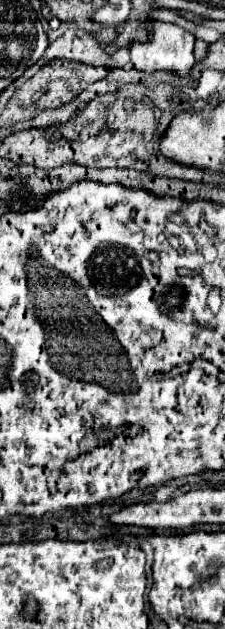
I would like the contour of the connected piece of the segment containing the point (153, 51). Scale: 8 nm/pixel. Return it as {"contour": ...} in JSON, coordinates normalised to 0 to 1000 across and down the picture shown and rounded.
{"contour":[[[653,33],[627,40],[662,40],[662,59],[644,68],[591,65],[591,72],[573,72],[582,100],[653,116],[698,110],[751,110],[831,119],[867,97],[867,59],[778,37]]]}

